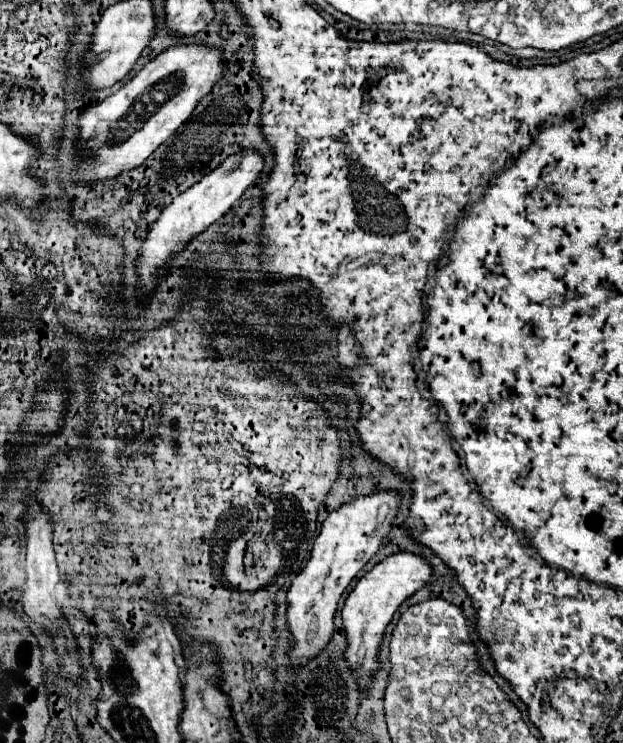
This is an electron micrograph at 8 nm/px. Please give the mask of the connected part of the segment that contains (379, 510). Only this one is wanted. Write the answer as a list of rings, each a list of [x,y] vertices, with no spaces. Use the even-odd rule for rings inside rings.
[[[377,490],[367,496],[355,496],[351,502],[333,510],[317,536],[311,558],[303,572],[299,572],[287,592],[289,610],[287,622],[293,632],[295,646],[289,652],[293,664],[301,666],[305,660],[313,658],[333,634],[333,614],[337,610],[337,602],[349,582],[357,576],[357,572],[371,560],[371,556],[379,550],[381,542],[393,528],[401,504],[401,494],[397,490]]]

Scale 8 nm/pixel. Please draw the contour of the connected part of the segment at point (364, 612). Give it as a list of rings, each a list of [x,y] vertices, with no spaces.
[[[407,550],[395,552],[387,556],[385,560],[381,560],[377,566],[373,566],[373,570],[369,570],[347,596],[343,612],[341,612],[343,626],[347,632],[345,658],[349,666],[353,668],[353,674],[361,688],[369,684],[371,674],[379,668],[377,652],[379,652],[385,626],[391,622],[391,616],[395,614],[395,610],[401,606],[403,600],[413,596],[417,590],[425,588],[431,576],[433,576],[433,566],[427,562],[427,558],[407,552]]]

